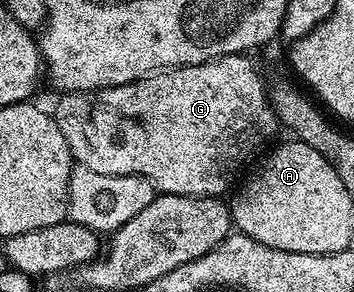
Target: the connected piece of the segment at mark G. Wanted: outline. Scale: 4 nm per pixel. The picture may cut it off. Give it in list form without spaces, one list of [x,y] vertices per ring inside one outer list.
[[[248,54],[220,56],[217,60],[207,60],[201,64],[183,64],[181,68],[169,68],[143,76],[122,86],[99,88],[96,92],[66,92],[59,97],[54,115],[62,134],[66,134],[66,142],[72,151],[72,159],[79,167],[94,170],[94,174],[103,176],[144,176],[151,180],[161,193],[169,192],[179,196],[214,196],[223,197],[224,191],[236,180],[236,175],[244,168],[244,163],[275,134],[278,129],[276,111],[272,108],[269,81],[264,81],[258,65]]]

